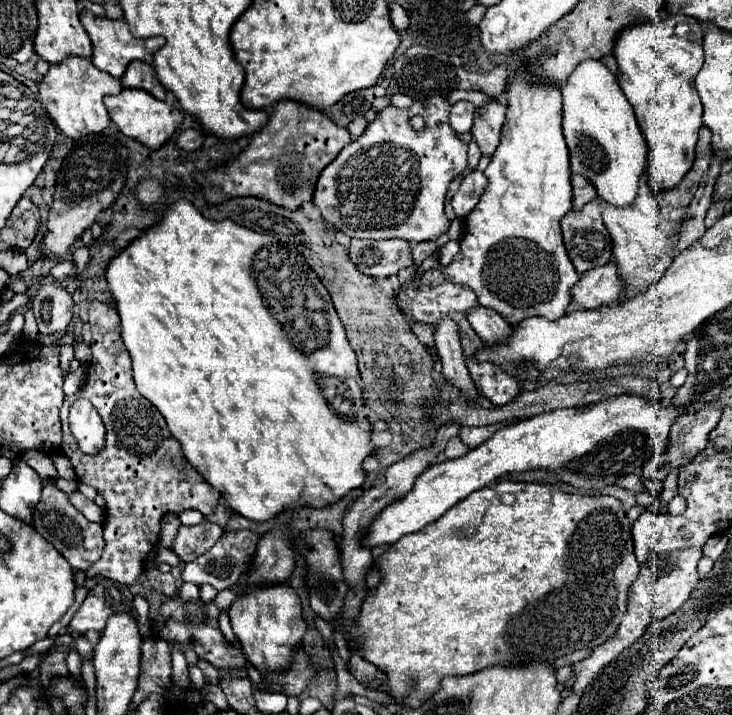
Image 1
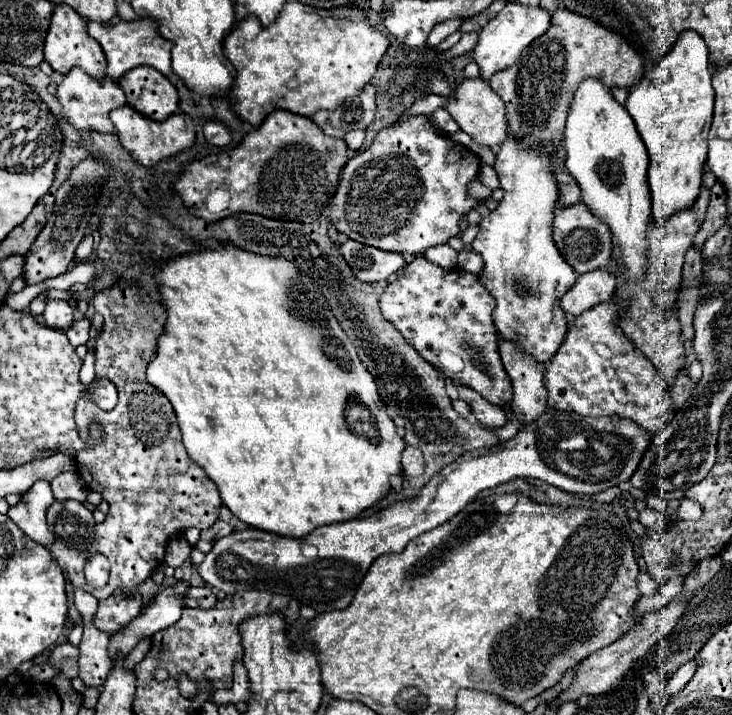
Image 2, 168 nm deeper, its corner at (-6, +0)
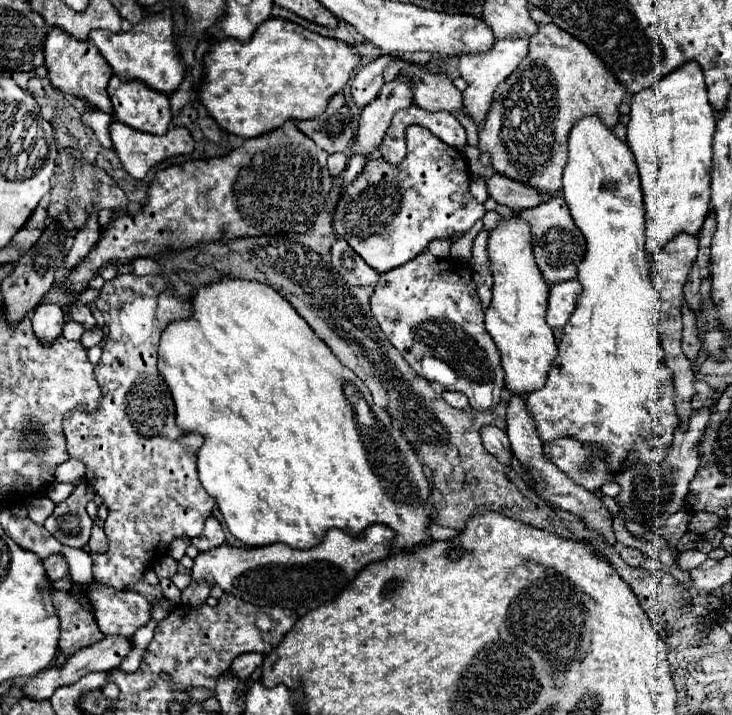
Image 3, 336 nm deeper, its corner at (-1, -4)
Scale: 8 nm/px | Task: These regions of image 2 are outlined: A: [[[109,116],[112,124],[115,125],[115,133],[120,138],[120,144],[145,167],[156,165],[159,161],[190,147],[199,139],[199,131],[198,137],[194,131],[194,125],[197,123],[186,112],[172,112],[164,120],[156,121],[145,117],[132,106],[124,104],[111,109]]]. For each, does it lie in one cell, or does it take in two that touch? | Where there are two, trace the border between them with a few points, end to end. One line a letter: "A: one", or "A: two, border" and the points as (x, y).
A: one

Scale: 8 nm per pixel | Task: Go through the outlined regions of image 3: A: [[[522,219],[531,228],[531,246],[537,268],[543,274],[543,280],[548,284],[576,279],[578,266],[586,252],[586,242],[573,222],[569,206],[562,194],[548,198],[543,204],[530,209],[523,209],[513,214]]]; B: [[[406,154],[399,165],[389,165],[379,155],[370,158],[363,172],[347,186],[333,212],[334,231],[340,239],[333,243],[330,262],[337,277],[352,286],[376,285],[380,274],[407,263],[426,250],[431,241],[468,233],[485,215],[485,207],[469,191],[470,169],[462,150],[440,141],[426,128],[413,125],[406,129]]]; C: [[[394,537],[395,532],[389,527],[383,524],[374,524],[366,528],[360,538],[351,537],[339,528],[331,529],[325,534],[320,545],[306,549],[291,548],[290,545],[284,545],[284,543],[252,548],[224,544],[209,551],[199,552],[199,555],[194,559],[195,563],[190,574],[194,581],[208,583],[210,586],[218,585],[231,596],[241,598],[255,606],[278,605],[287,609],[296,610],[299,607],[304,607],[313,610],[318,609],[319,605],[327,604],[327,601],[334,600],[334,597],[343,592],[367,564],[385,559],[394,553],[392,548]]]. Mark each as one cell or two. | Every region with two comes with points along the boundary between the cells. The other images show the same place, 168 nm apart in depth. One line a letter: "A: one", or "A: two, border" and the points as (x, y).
A: one
B: two, border (342, 237), (370, 266), (380, 273)
C: one

